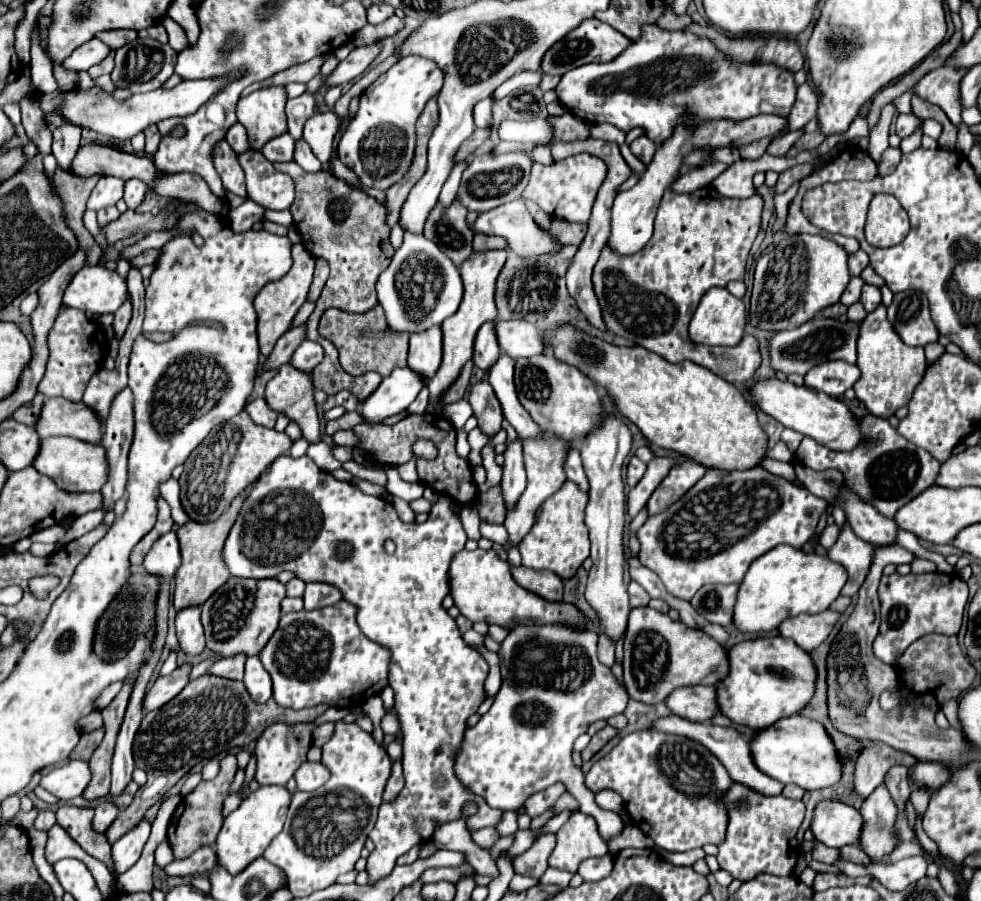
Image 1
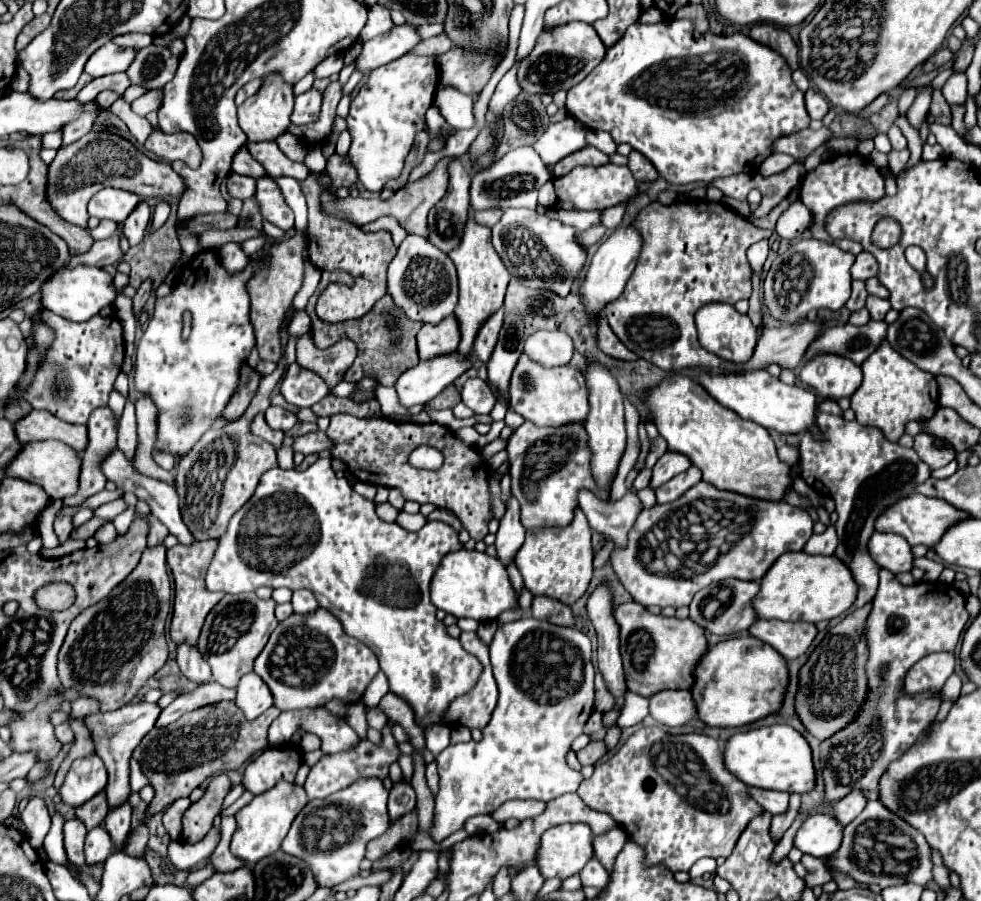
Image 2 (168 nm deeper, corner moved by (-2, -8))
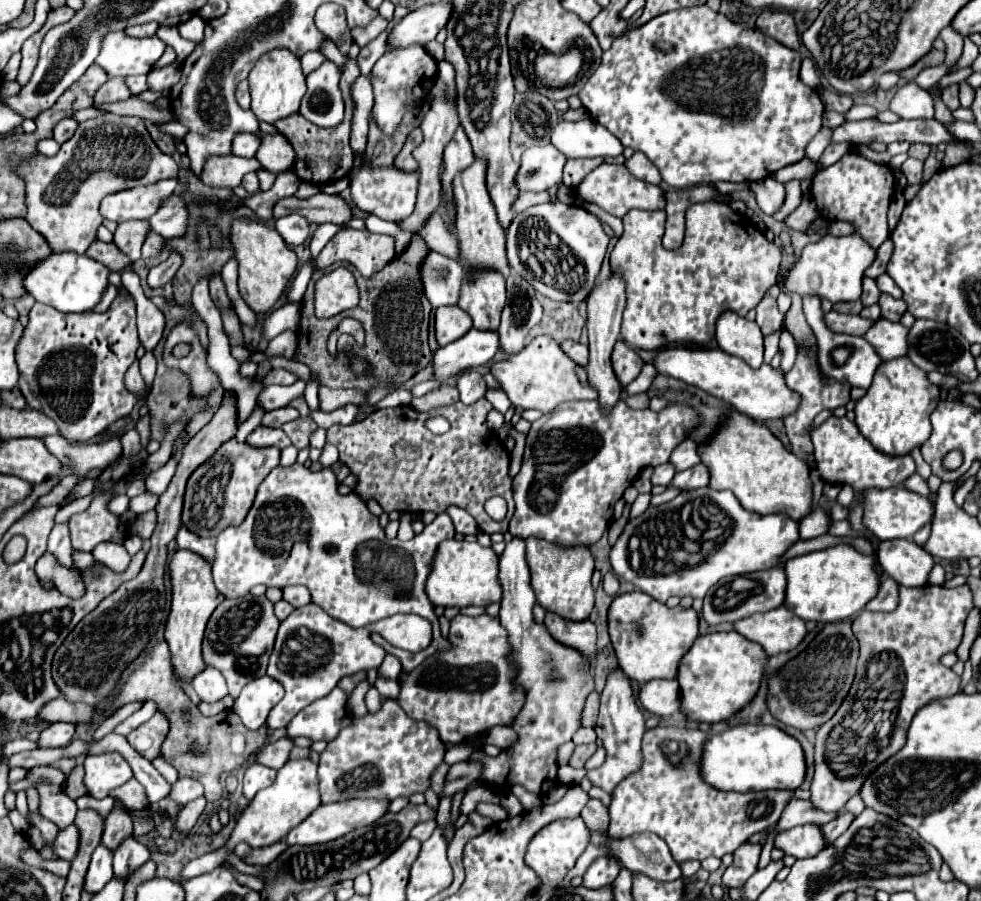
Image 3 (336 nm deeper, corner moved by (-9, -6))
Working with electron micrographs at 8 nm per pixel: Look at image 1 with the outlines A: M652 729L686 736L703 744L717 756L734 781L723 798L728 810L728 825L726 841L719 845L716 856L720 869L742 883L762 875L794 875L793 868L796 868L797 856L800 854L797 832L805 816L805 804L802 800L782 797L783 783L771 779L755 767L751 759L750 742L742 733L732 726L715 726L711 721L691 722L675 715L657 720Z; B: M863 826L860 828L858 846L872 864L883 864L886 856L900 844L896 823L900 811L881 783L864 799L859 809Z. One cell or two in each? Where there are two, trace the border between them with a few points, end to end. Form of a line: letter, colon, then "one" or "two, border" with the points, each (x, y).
A: two, border (734, 783), (738, 782), (762, 795), (781, 795)
B: one

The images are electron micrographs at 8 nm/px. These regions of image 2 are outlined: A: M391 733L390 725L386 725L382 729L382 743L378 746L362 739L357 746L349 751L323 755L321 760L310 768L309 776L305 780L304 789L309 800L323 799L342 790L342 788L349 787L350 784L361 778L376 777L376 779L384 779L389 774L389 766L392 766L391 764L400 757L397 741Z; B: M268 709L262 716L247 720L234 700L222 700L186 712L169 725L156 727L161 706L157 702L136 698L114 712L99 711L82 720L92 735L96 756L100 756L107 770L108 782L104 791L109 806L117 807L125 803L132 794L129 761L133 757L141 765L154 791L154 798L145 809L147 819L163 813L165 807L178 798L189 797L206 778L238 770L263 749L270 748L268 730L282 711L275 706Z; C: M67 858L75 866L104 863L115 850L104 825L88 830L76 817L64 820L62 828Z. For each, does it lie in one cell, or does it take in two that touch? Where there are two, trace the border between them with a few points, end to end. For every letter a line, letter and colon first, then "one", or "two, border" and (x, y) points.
A: one
B: two, border (155, 727), (136, 745), (131, 753), (132, 756)
C: two, border (88, 830), (83, 840), (86, 863)

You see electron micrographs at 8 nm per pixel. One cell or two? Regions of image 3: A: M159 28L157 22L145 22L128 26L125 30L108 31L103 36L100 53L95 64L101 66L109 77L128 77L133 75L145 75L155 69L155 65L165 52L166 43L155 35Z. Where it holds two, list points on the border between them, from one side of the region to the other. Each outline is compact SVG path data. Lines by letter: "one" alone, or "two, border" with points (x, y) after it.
A: two, border (125, 30), (126, 33), (133, 37), (154, 35)

